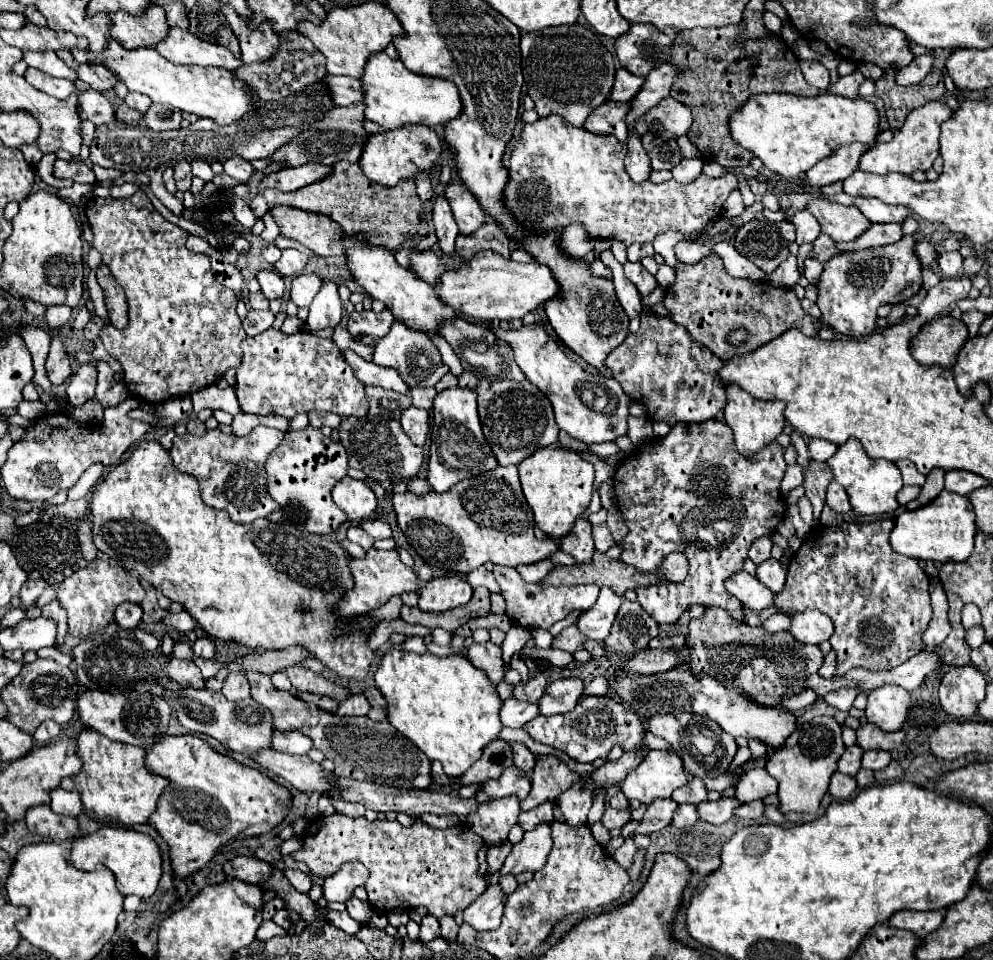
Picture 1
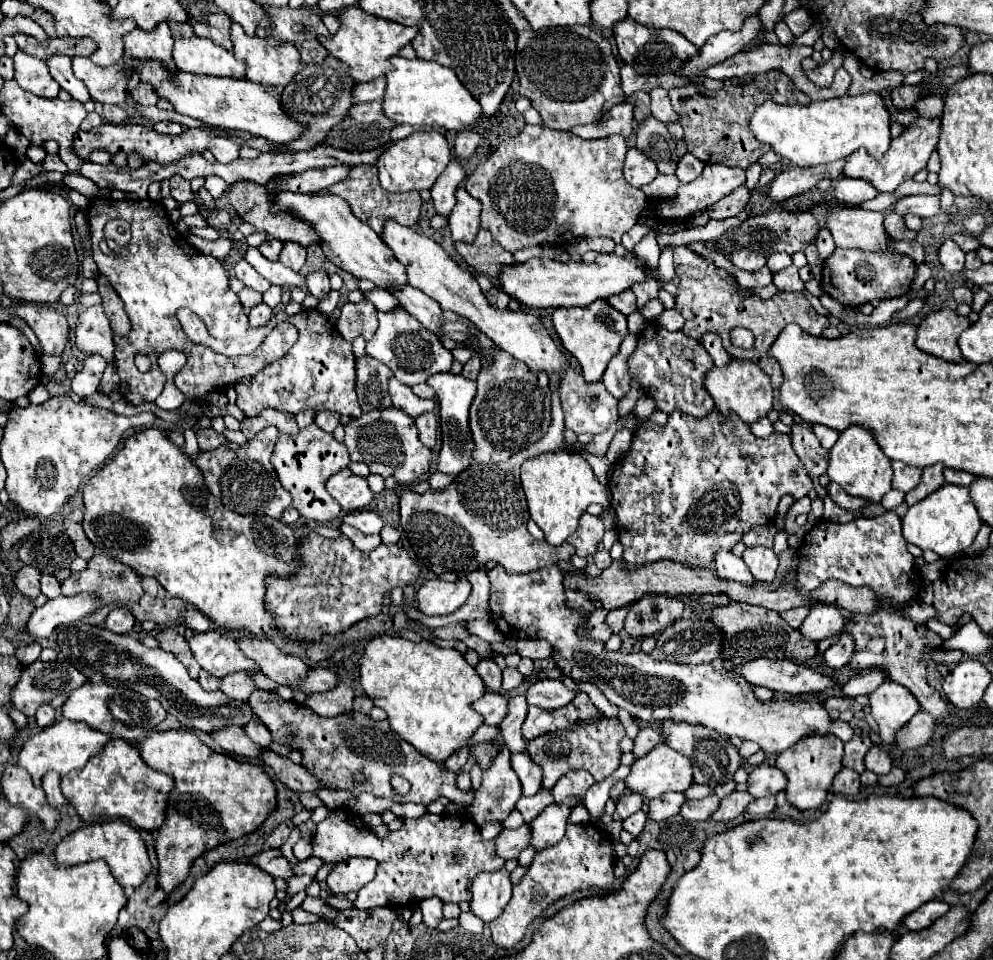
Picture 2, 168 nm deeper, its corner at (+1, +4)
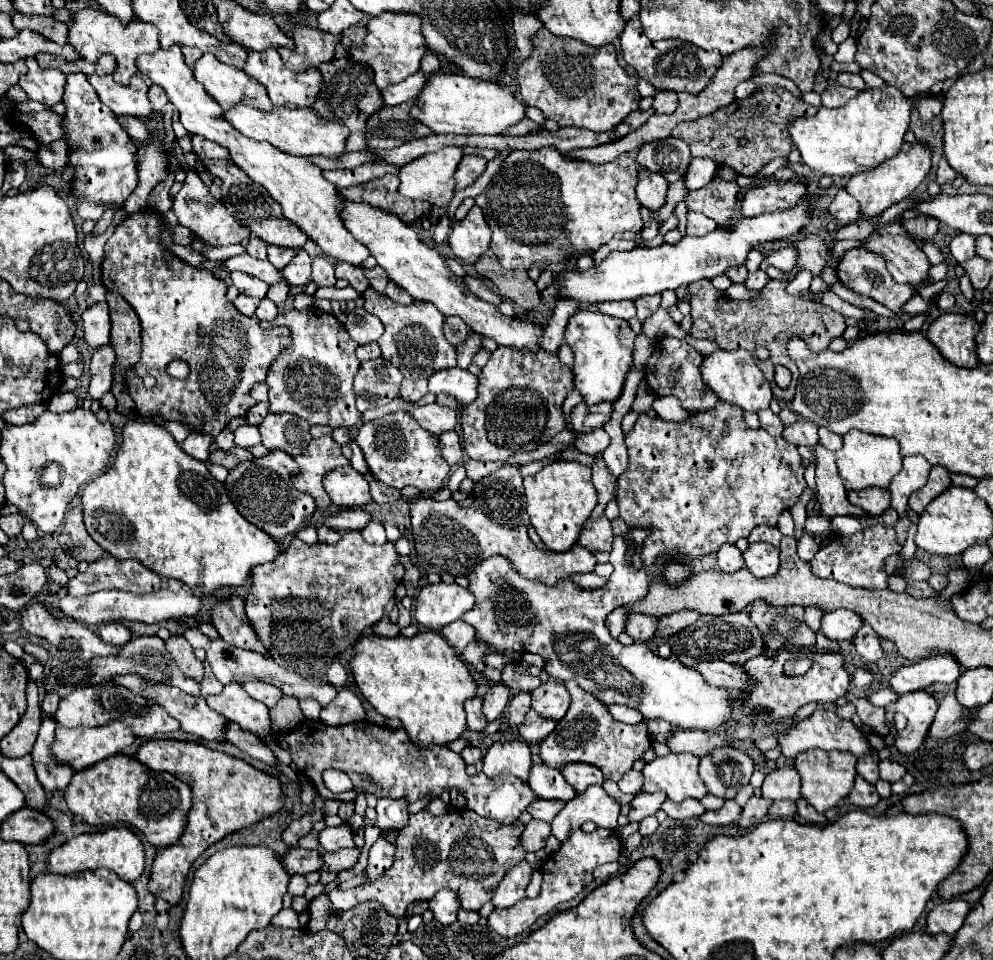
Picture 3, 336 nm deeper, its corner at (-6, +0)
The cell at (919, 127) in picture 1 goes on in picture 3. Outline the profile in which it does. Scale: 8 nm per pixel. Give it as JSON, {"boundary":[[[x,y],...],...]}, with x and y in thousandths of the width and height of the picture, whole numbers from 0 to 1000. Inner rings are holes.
{"boundary":[[[911,148],[905,163],[893,167],[893,171],[887,171],[881,179],[869,179],[869,183],[857,183],[851,198],[865,210],[869,227],[881,227],[897,213],[915,206],[919,198],[934,185],[936,177],[938,177],[938,156],[927,148],[921,150]]]}

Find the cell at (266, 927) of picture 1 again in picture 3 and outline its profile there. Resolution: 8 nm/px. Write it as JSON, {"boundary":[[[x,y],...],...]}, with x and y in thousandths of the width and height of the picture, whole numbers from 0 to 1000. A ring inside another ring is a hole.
{"boundary":[[[285,946],[275,958],[273,963],[283,965],[283,967],[303,967],[301,963],[301,952],[295,946]]]}

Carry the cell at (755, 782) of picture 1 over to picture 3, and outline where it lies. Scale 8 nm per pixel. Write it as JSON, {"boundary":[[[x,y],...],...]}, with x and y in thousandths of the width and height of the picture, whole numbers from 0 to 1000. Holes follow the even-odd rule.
{"boundary":[[[787,800],[787,802],[778,802],[776,806],[772,806],[766,823],[768,823],[768,831],[772,833],[803,833],[807,831],[807,808],[801,800]]]}

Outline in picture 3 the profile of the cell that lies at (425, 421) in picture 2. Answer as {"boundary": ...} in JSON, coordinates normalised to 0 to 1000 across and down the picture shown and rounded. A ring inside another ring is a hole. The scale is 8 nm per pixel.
{"boundary":[[[448,450],[442,454],[442,465],[446,471],[446,477],[452,485],[458,485],[466,479],[466,467],[462,463],[462,452],[460,450]]]}

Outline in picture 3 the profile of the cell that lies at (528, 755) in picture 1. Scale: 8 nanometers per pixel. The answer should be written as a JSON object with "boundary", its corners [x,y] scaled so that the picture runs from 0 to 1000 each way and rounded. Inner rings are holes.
{"boundary":[[[533,721],[515,725],[513,735],[511,735],[511,746],[513,746],[513,754],[517,760],[523,756],[523,750],[527,750],[527,744],[531,744],[533,738],[535,738],[535,723]]]}

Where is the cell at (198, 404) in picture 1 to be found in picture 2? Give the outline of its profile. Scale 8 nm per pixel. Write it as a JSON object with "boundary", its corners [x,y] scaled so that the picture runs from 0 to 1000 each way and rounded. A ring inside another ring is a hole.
{"boundary":[[[169,396],[163,410],[157,415],[157,423],[163,427],[177,427],[185,421],[185,417],[187,417],[187,413],[175,402],[173,396]]]}

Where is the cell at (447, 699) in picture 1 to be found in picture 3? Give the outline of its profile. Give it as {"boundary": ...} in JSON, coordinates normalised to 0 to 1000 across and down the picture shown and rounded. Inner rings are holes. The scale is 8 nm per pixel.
{"boundary":[[[436,656],[422,658],[416,665],[364,660],[358,669],[353,698],[366,727],[388,748],[402,748],[412,769],[422,777],[448,777],[468,763],[466,731],[480,723],[480,713],[470,692],[444,660]]]}

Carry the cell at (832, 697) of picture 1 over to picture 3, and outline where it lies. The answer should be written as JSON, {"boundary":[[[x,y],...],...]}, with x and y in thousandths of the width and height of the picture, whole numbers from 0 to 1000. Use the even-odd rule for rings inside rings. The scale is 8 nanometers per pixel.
{"boundary":[[[958,681],[936,683],[899,700],[897,717],[905,723],[911,723],[911,721],[930,719],[942,710],[958,713],[968,704],[968,700],[970,700],[970,694]]]}

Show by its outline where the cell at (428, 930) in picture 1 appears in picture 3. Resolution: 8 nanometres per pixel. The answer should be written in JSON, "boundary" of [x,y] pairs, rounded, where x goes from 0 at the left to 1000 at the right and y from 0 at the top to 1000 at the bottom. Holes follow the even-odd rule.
{"boundary":[[[444,927],[432,940],[432,946],[436,948],[438,958],[442,958],[444,963],[456,963],[460,958],[460,950],[464,948],[462,933],[458,929],[454,929],[454,927]]]}

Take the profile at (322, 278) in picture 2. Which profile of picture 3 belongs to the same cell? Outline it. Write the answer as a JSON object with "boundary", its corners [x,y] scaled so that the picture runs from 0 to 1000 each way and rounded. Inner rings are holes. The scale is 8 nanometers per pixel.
{"boundary":[[[317,267],[313,275],[315,275],[315,294],[319,298],[337,298],[339,290],[335,285],[335,273],[331,269]]]}

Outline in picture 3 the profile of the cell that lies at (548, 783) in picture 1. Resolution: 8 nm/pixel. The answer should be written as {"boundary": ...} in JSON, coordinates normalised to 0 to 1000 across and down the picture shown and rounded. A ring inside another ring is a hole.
{"boundary":[[[579,708],[569,710],[571,719],[575,721],[575,735],[571,740],[571,746],[561,752],[559,760],[545,773],[545,790],[555,800],[565,800],[573,794],[589,794],[597,796],[607,802],[609,810],[617,810],[619,815],[627,808],[627,804],[637,800],[637,794],[650,785],[650,781],[656,779],[656,765],[650,752],[633,756],[623,750],[619,750],[611,735],[589,721]]]}

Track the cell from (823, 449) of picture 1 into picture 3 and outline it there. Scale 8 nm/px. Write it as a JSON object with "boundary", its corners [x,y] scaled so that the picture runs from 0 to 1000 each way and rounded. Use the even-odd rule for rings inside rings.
{"boundary":[[[825,446],[825,460],[833,467],[833,469],[845,469],[847,465],[849,465],[849,458],[847,458],[847,454],[845,452],[839,452],[839,450],[835,450],[833,446]]]}

